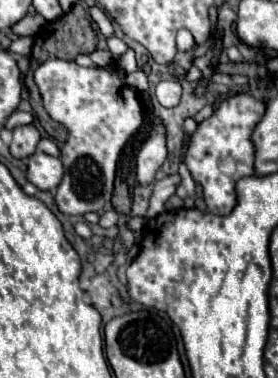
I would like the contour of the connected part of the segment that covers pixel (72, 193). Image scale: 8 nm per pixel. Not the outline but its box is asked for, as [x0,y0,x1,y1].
[35,60,143,216]

